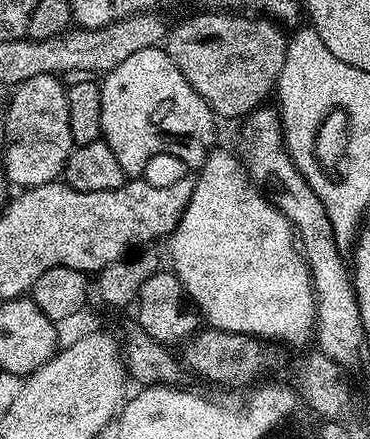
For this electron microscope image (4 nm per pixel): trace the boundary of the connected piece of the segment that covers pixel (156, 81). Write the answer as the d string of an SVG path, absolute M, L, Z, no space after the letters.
M166 48L133 51L133 55L125 59L125 63L117 63L117 67L105 74L105 84L101 88L101 137L113 151L113 155L117 155L117 163L121 163L128 178L138 178L142 174L139 172L162 153L184 161L191 171L198 170L207 162L211 150L216 148L215 124L215 114L211 112L205 99L201 99L198 91L187 82L185 75L181 75L173 59L169 59Z

